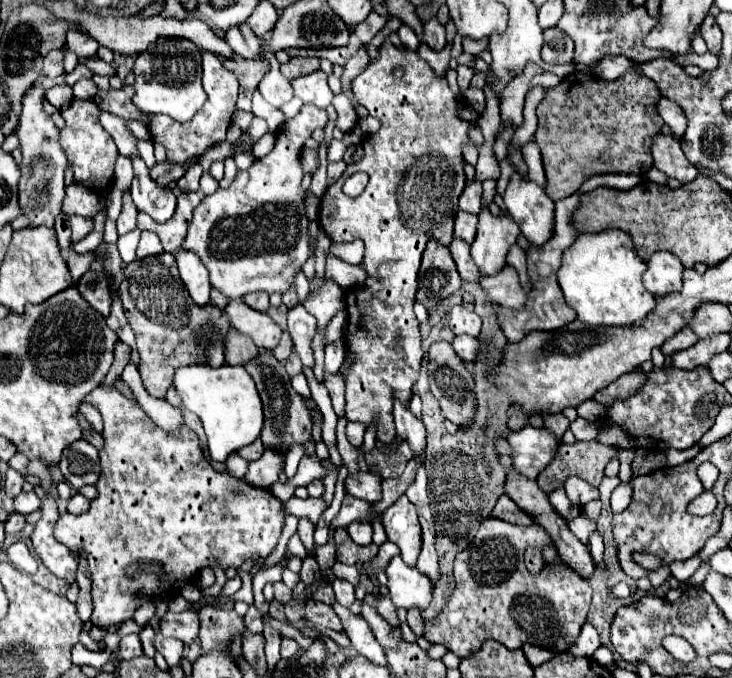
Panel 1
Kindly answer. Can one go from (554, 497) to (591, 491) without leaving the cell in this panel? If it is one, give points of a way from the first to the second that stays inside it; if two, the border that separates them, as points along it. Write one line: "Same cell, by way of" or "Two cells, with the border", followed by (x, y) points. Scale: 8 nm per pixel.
Two cells, with the border (563, 489), (567, 493), (569, 500), (571, 500), (573, 504), (576, 504), (577, 506), (581, 507)

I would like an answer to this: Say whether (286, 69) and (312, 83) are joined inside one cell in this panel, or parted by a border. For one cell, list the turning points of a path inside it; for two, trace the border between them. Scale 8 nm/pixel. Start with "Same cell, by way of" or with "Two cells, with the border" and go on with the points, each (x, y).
Two cells, with the border (290, 81), (294, 80), (295, 78), (300, 78), (301, 76), (306, 76), (307, 74), (312, 74), (313, 72), (320, 70)

